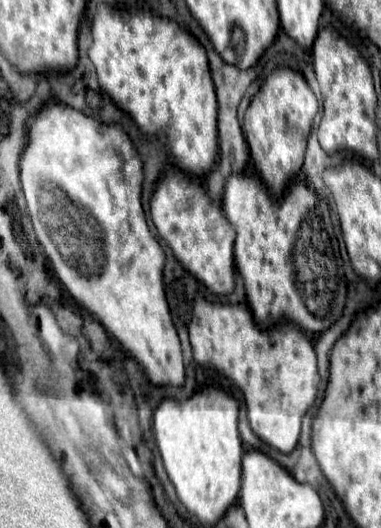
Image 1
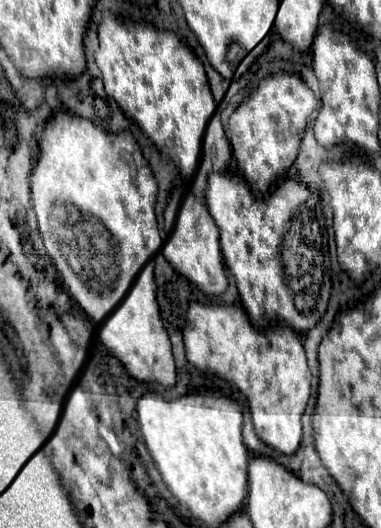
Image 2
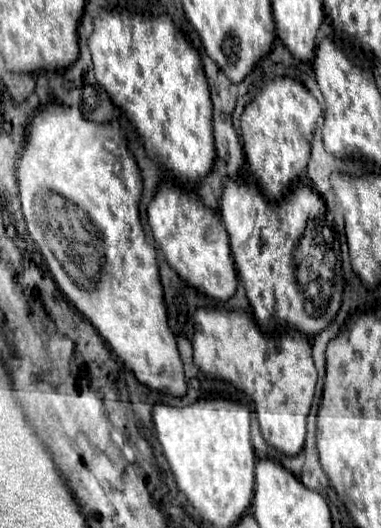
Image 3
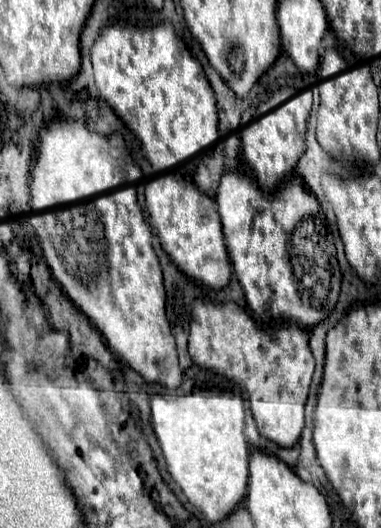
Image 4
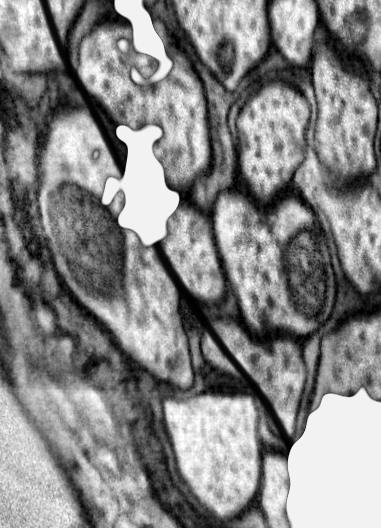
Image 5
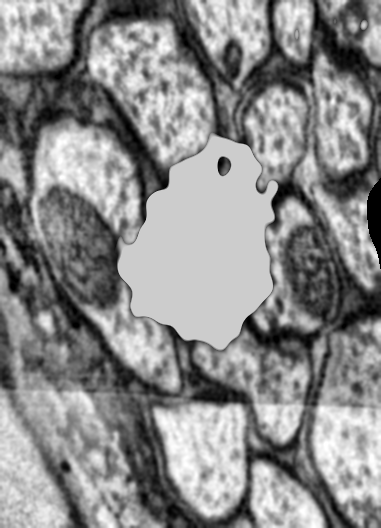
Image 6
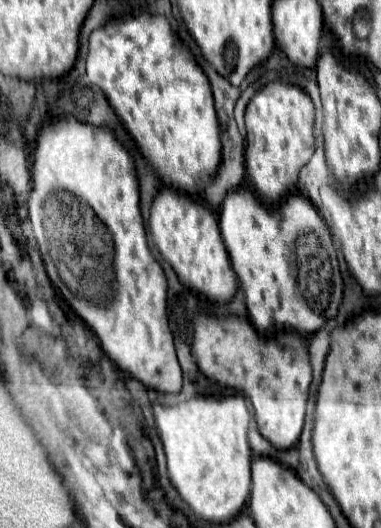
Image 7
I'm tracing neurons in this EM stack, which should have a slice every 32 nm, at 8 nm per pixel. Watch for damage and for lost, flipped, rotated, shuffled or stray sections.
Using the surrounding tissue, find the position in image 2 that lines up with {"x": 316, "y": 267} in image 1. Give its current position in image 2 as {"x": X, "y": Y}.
{"x": 304, "y": 263}

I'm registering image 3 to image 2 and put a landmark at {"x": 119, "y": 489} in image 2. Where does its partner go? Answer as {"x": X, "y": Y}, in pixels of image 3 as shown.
{"x": 136, "y": 500}

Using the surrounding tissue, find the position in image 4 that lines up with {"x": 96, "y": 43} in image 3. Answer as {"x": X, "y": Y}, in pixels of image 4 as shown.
{"x": 97, "y": 54}

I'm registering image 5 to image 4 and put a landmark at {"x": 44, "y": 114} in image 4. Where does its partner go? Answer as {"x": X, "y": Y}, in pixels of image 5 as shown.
{"x": 51, "y": 99}

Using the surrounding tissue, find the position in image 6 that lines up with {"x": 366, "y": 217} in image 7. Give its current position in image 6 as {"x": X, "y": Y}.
{"x": 357, "y": 216}

